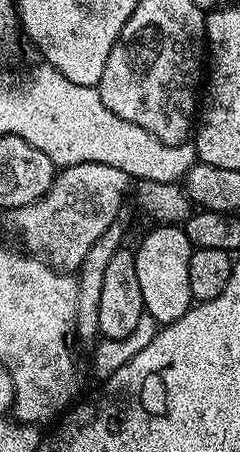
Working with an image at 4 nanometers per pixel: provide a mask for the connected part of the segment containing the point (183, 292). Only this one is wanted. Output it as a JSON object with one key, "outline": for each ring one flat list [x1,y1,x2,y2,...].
{"outline":[[156,225,135,248,135,268,142,291,144,310,157,325,178,321,194,305,190,293,190,257,194,250,185,228,180,225]]}

